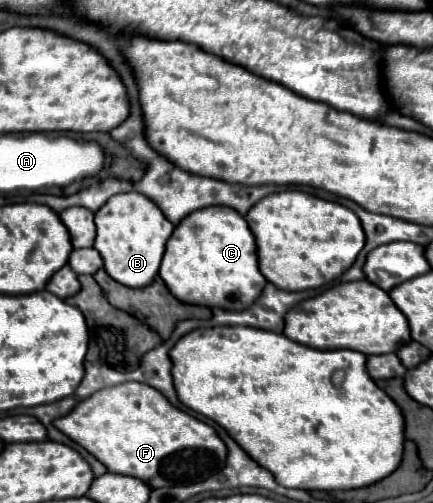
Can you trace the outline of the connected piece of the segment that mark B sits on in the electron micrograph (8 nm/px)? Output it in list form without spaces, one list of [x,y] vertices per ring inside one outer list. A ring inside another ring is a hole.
[[[136,191],[118,193],[96,211],[94,221],[96,221],[94,249],[98,249],[98,253],[102,255],[104,269],[126,287],[150,285],[158,275],[164,245],[174,229],[174,225],[168,219],[164,219],[162,211],[150,199],[146,199],[146,195],[140,195]]]

